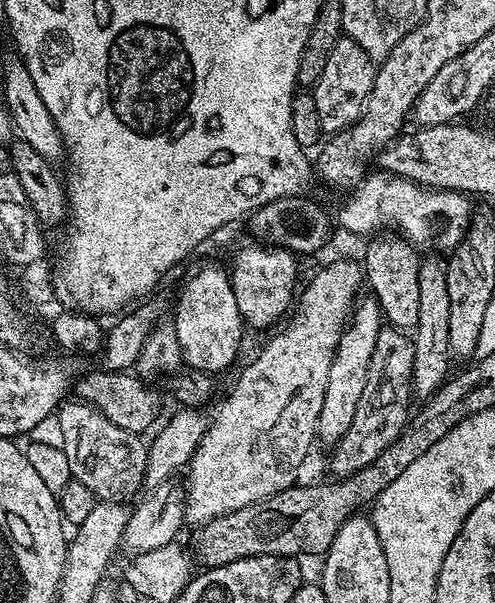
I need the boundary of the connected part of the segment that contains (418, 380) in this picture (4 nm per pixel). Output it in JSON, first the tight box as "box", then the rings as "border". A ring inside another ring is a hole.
{"box":[411,256,450,399],"border":[[[425,256],[420,263],[418,275],[418,323],[411,334],[414,347],[414,371],[412,372],[412,395],[416,399],[427,399],[440,390],[449,380],[450,362],[450,295],[446,292],[447,264],[436,257]]]}

